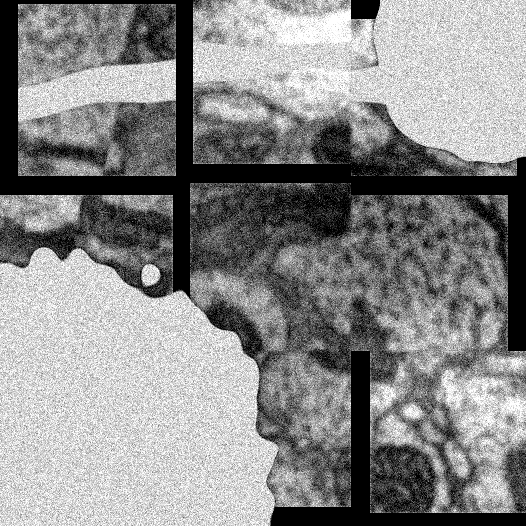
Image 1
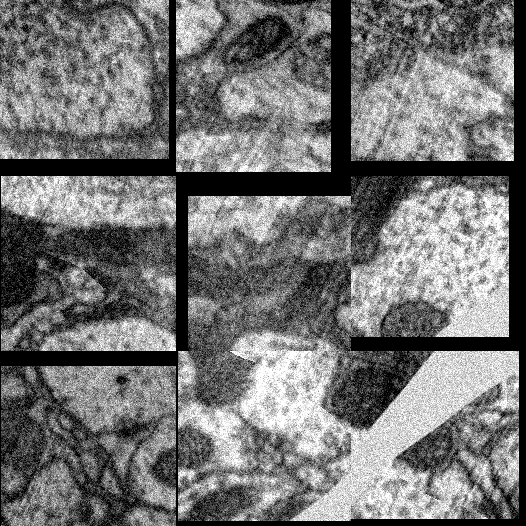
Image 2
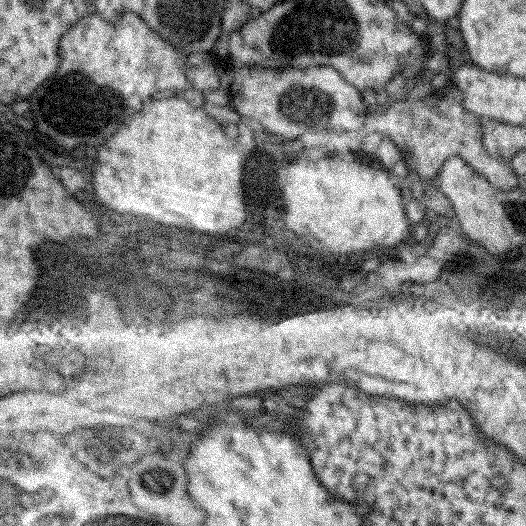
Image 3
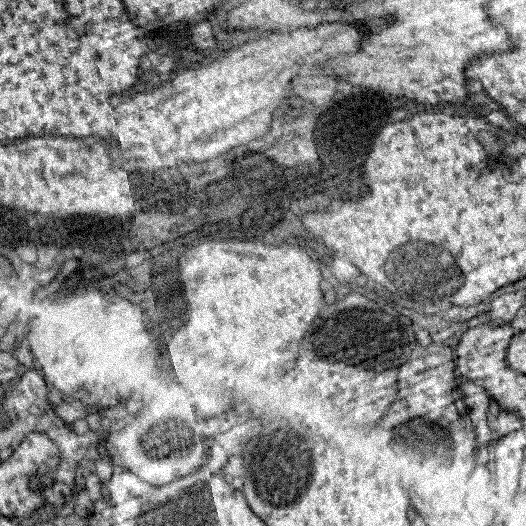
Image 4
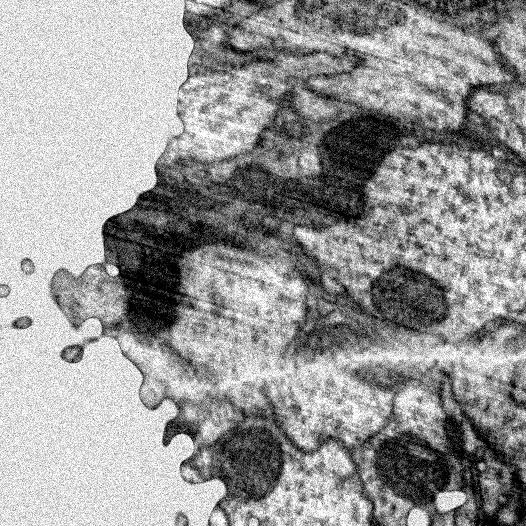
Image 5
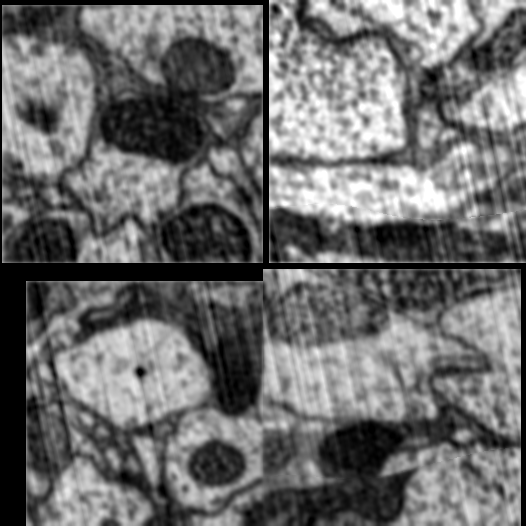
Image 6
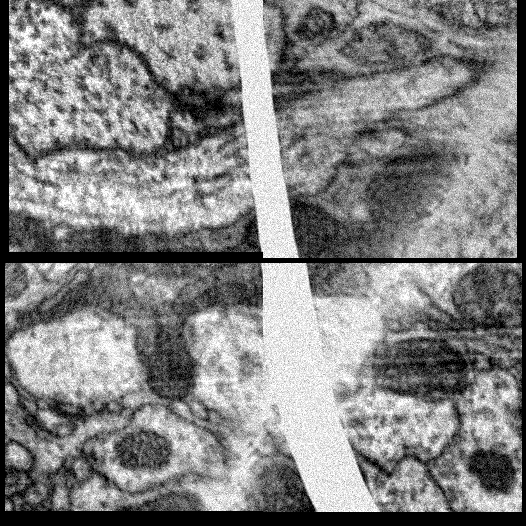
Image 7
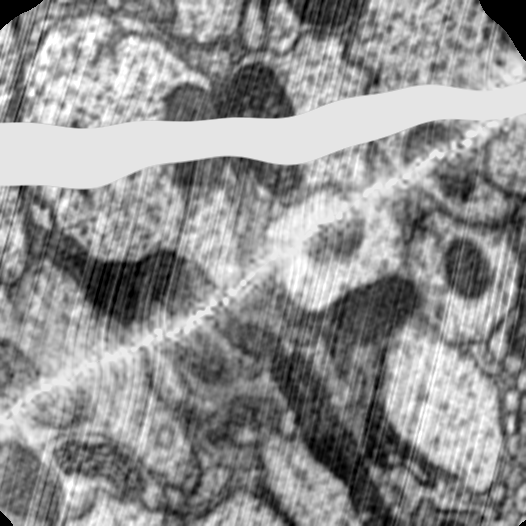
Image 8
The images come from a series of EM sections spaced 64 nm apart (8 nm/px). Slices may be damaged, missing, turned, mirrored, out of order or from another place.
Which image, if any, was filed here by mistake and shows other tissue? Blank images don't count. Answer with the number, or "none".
none

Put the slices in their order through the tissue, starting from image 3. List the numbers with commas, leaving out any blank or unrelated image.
3, 7, 4, 5, 2, 6, 8, 1

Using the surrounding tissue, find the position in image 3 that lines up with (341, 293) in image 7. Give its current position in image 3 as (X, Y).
(130, 220)

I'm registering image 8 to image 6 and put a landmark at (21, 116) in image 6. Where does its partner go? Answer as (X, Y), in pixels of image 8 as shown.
(353, 235)

